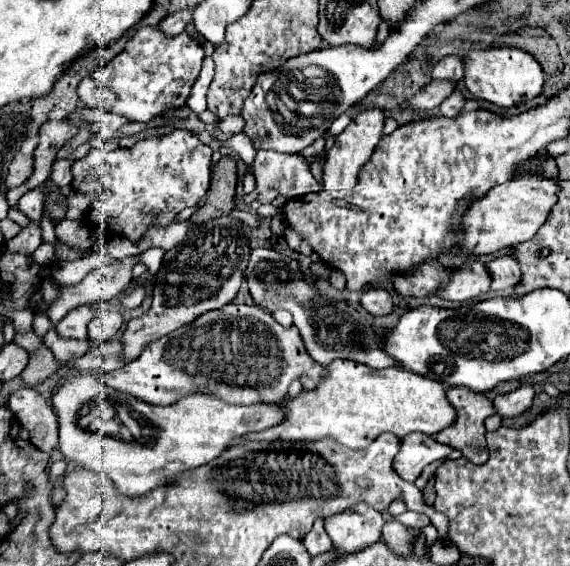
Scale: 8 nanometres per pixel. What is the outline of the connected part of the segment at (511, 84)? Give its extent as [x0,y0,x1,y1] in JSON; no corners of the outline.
[464,48,544,108]

